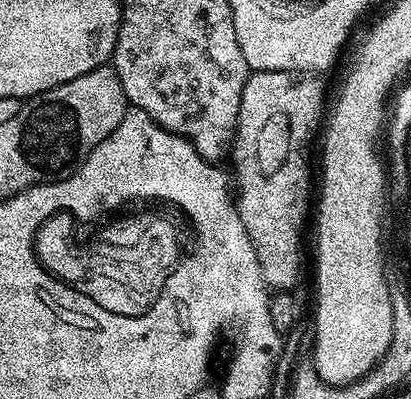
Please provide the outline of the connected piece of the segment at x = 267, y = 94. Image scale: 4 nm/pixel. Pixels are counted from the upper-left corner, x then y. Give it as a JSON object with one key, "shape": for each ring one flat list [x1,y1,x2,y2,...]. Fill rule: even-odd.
{"shape":[[255,70,247,78,244,84,244,96,240,96,240,116,238,127,234,130,234,141,232,143,232,159,234,166,238,169,238,190,236,186,236,205,238,215,252,240,252,248,256,252,256,260,260,260,262,275,267,287,278,292,290,292,295,289,298,277,302,274,302,229,306,226,306,201,310,198,310,141,314,138,314,129,319,129,322,114,322,86,314,76,295,76,276,72,275,70]]}

